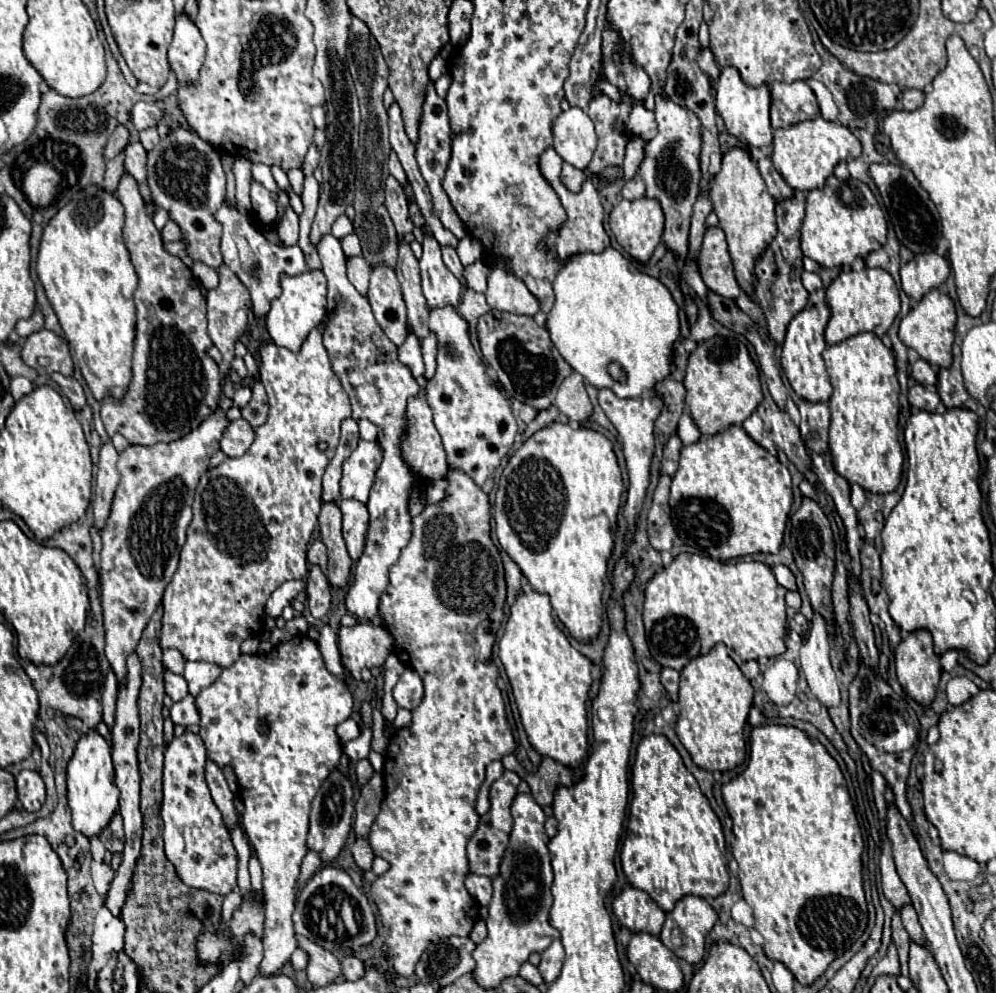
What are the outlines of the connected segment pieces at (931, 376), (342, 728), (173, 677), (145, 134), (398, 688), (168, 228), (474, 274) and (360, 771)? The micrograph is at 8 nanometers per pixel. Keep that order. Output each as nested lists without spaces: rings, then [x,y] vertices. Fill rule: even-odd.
[[[917,359],[911,365],[911,375],[917,383],[921,383],[925,387],[933,387],[937,383],[937,373],[933,371],[933,367],[925,359]]]
[[[347,719],[345,723],[341,723],[341,725],[337,727],[337,735],[339,735],[339,739],[341,739],[343,743],[359,737],[359,733],[361,733],[361,731],[359,731],[359,725],[357,725],[353,719]]]
[[[165,669],[163,679],[165,679],[165,693],[173,701],[181,701],[187,695],[187,683],[185,683],[183,675],[177,675],[177,673],[171,673],[169,669]]]
[[[149,127],[149,129],[141,131],[141,133],[139,133],[139,141],[143,143],[143,147],[145,147],[147,151],[151,151],[151,149],[153,149],[153,147],[159,143],[157,129],[155,129],[155,127]]]
[[[407,669],[401,675],[399,683],[395,685],[393,697],[395,697],[395,701],[397,701],[399,707],[409,709],[409,711],[415,709],[421,703],[421,699],[423,699],[423,683],[421,683],[421,677],[413,669]]]
[[[167,221],[167,225],[161,231],[161,237],[163,237],[165,243],[173,243],[173,241],[181,239],[181,231],[179,231],[179,227],[173,221]]]
[[[477,261],[465,267],[465,285],[477,293],[485,293],[489,273],[491,273],[491,265],[487,261]]]
[[[361,759],[355,767],[355,775],[357,775],[357,783],[363,785],[371,775],[373,775],[373,767],[369,763],[369,759]]]

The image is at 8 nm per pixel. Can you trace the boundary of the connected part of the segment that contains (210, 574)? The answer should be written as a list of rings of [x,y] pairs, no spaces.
[[[313,329],[309,333],[309,337],[301,345],[299,353],[283,349],[283,347],[279,347],[275,343],[267,343],[265,347],[261,347],[259,355],[261,355],[261,367],[259,367],[261,383],[265,385],[267,395],[269,395],[269,417],[267,417],[267,423],[255,429],[255,441],[253,441],[251,449],[243,457],[227,459],[221,465],[217,465],[215,469],[209,469],[201,477],[201,481],[197,485],[197,491],[195,491],[193,521],[191,521],[191,525],[187,529],[187,541],[181,547],[181,561],[179,561],[179,567],[177,567],[169,587],[165,589],[165,595],[163,595],[163,617],[161,617],[161,637],[159,637],[161,647],[163,649],[177,649],[187,661],[207,661],[207,663],[215,663],[219,667],[231,667],[237,661],[237,655],[241,655],[241,643],[245,639],[249,639],[249,637],[257,637],[257,635],[263,633],[263,629],[265,629],[263,627],[263,619],[265,619],[265,611],[263,609],[265,609],[265,603],[267,603],[269,595],[285,581],[305,579],[307,577],[309,569],[307,569],[305,553],[307,553],[307,543],[309,543],[309,539],[313,535],[313,529],[317,525],[317,515],[319,515],[319,509],[321,509],[321,477],[323,477],[323,471],[325,471],[325,467],[329,463],[329,453],[327,451],[319,451],[317,445],[319,445],[319,441],[325,441],[327,445],[337,445],[339,443],[339,425],[341,425],[343,419],[351,417],[349,397],[343,391],[343,387],[341,387],[339,379],[335,377],[335,373],[331,371],[331,363],[329,363],[327,351],[323,347],[319,329]]]

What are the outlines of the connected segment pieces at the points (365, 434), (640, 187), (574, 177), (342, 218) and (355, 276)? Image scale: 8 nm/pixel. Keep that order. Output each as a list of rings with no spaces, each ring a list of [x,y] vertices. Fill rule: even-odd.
[[[361,419],[358,422],[359,435],[365,441],[375,441],[377,439],[377,427],[369,420]]]
[[[635,175],[631,181],[627,181],[627,183],[623,185],[621,197],[623,197],[623,199],[629,199],[629,201],[645,197],[645,185],[643,185],[643,181],[641,181],[639,175]]]
[[[563,163],[563,173],[561,173],[561,181],[563,181],[563,185],[565,185],[565,187],[567,187],[569,191],[577,193],[577,191],[581,189],[583,181],[585,181],[585,173],[583,173],[581,169],[573,167],[571,163]]]
[[[339,215],[337,221],[333,223],[333,235],[335,237],[345,237],[347,233],[353,233],[353,225],[347,215]]]
[[[352,257],[346,261],[347,277],[361,295],[367,295],[369,287],[369,271],[371,267],[363,257]]]

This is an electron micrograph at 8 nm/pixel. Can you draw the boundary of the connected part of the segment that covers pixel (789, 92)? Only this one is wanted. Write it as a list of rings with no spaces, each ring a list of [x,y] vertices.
[[[775,81],[771,85],[771,125],[773,129],[791,127],[801,121],[815,119],[819,115],[815,93],[809,89],[809,93],[803,95],[799,83],[803,81],[793,81],[793,83]]]

